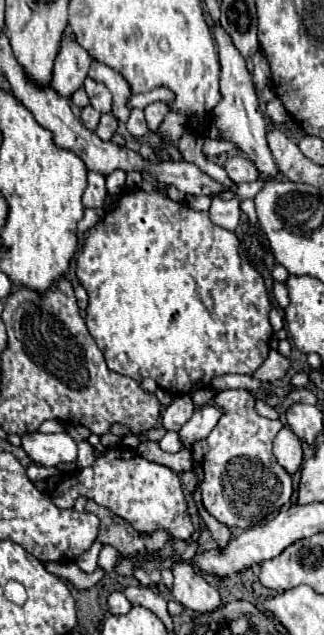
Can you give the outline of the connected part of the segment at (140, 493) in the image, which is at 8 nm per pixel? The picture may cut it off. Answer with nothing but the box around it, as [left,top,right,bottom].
[51,448,195,542]

